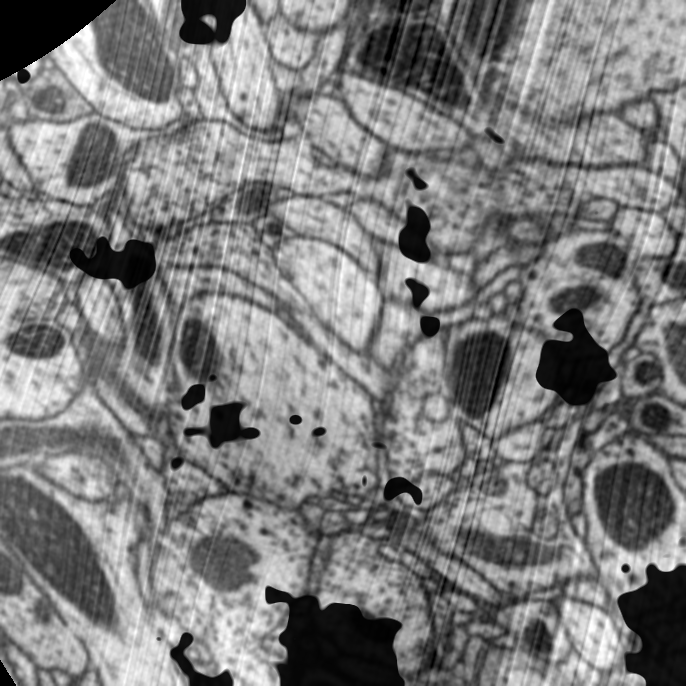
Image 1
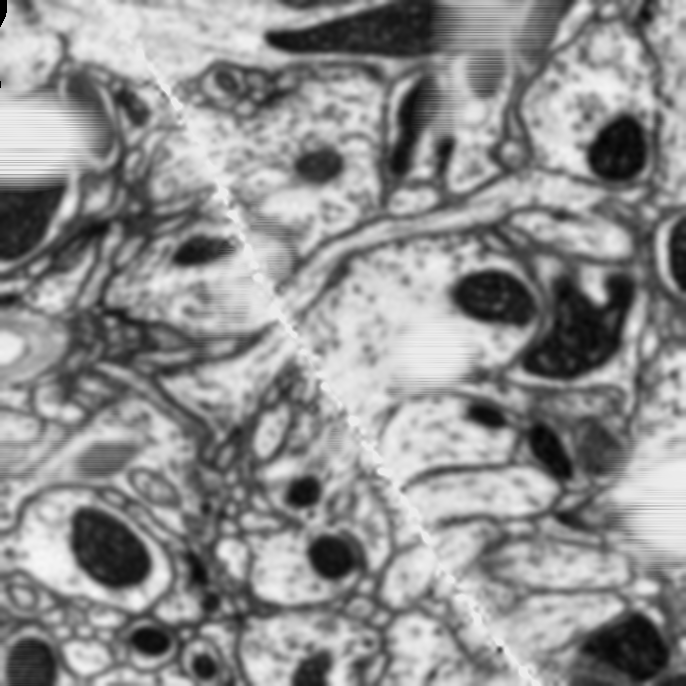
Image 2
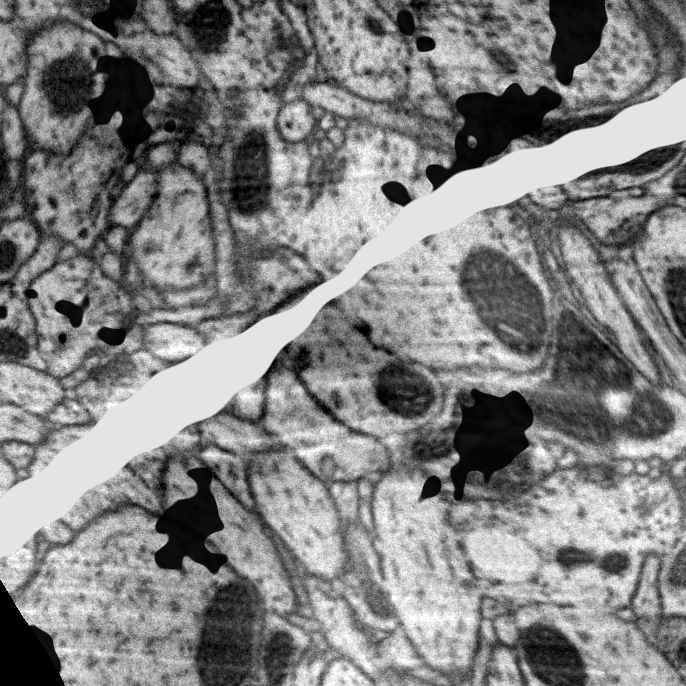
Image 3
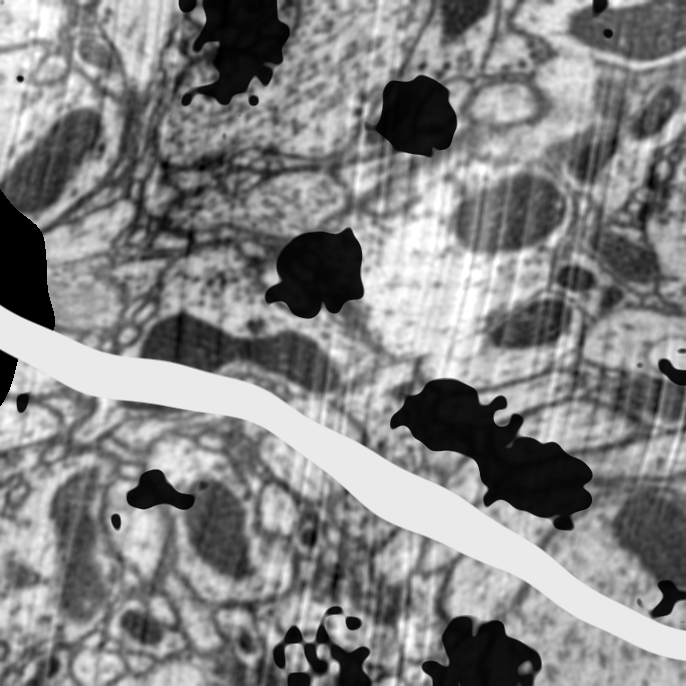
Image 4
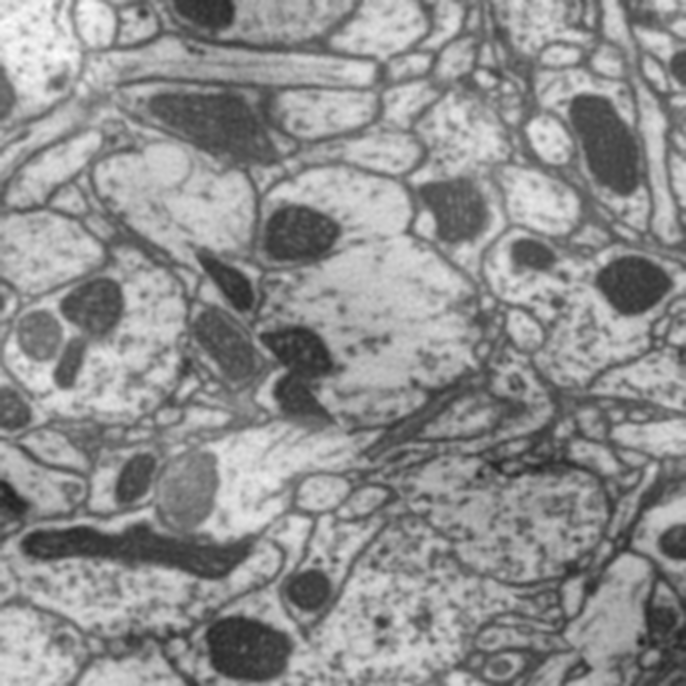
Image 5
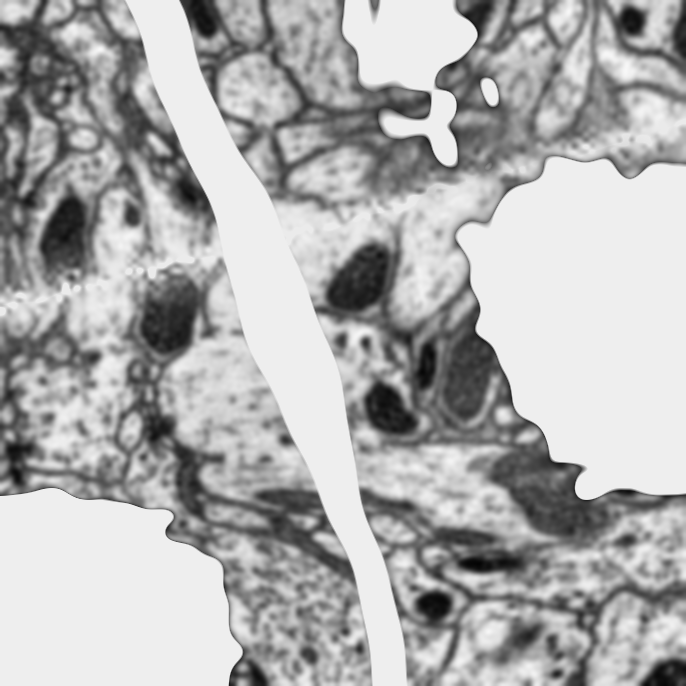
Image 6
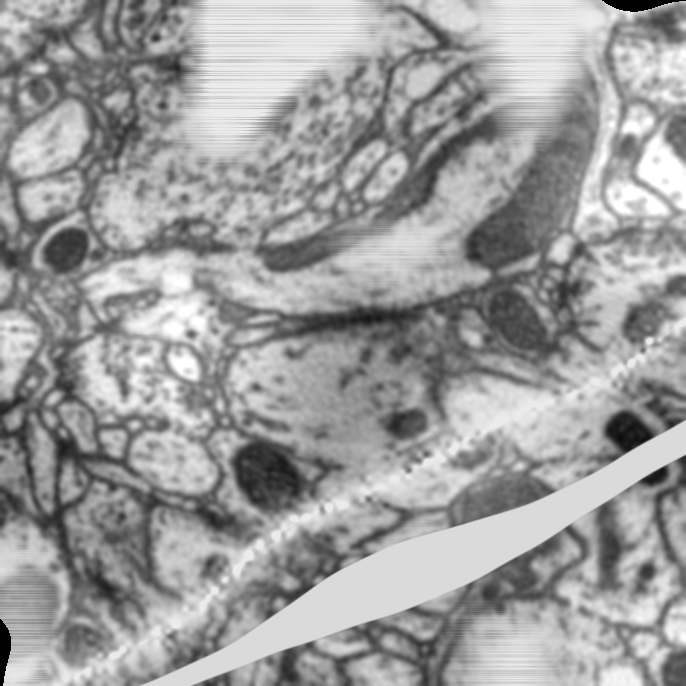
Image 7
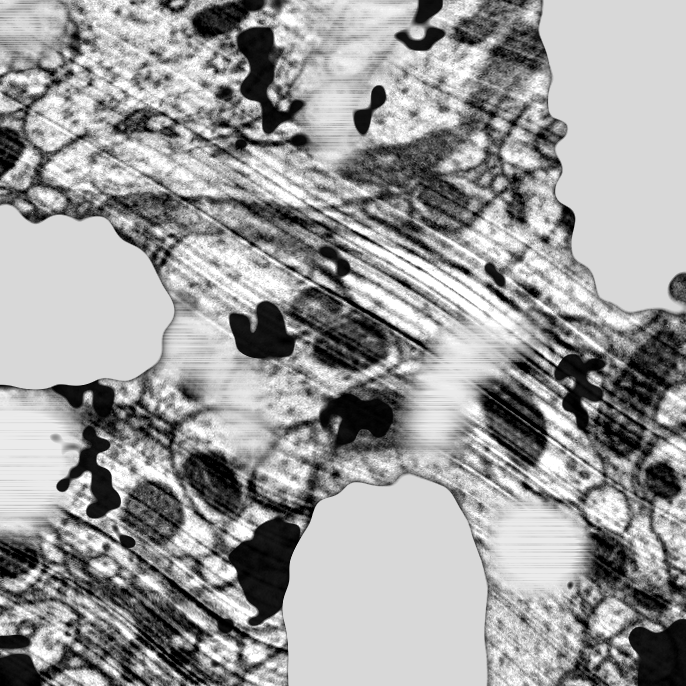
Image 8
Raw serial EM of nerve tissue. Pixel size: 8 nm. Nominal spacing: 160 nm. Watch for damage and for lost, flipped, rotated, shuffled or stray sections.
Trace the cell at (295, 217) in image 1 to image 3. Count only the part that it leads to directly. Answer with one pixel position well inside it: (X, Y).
(291, 417)

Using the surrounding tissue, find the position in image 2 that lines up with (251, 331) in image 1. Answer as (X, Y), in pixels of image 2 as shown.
(485, 348)

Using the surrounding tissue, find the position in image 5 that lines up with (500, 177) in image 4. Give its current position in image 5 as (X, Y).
(314, 435)

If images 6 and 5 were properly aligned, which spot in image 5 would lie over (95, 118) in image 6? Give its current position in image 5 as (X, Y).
(560, 36)

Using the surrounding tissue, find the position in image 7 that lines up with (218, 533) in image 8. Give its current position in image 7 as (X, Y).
(298, 580)

